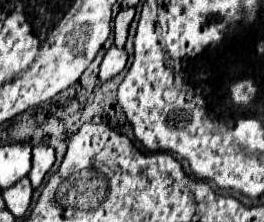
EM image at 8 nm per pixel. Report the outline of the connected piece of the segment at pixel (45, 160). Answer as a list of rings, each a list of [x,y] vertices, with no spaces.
[[[34,146],[32,148],[32,168],[28,172],[28,180],[32,184],[32,188],[38,188],[46,176],[46,172],[52,168],[56,160],[56,154],[54,154],[54,148],[50,146]]]

